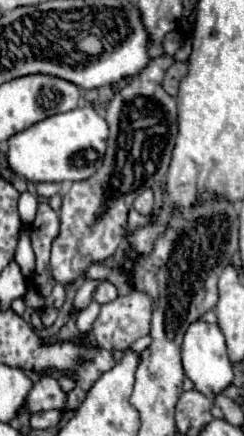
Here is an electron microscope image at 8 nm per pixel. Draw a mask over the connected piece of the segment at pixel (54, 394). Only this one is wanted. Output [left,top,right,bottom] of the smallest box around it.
[26,374,66,412]

